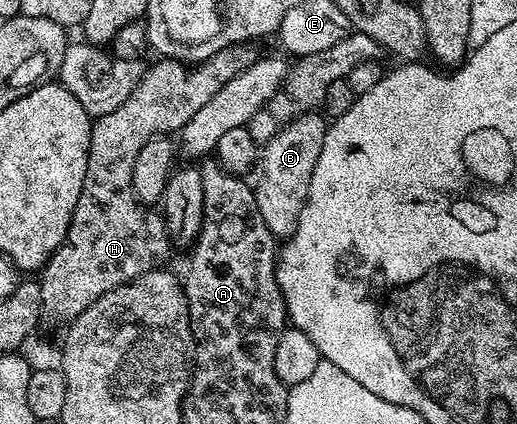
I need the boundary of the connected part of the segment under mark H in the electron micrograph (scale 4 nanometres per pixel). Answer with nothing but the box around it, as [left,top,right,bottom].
[40,42,260,325]

